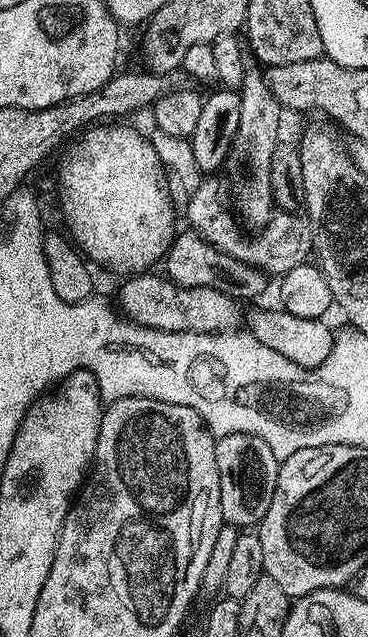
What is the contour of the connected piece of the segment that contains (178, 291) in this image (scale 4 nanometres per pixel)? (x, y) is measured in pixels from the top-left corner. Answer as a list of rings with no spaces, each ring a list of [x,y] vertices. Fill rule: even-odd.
[[[147,271],[125,278],[118,293],[117,308],[128,321],[169,333],[228,333],[243,324],[243,307],[237,300],[210,287],[184,287],[165,275]]]

